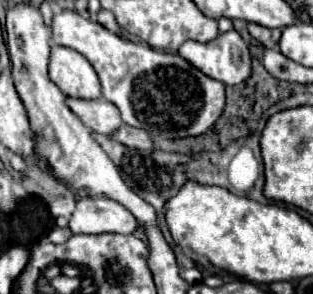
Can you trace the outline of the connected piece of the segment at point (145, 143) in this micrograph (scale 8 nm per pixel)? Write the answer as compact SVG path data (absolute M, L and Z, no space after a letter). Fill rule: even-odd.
M123 124L119 128L119 132L115 132L115 136L111 136L113 140L129 146L129 148L137 148L137 150L153 150L151 138L147 132L139 130L139 128L129 128L127 124Z

